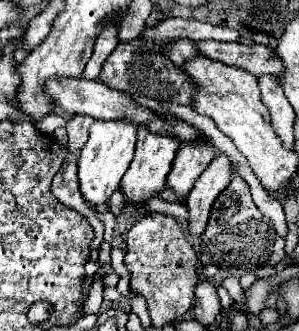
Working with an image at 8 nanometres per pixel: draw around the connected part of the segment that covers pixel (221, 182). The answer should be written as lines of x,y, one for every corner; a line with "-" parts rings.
225,154
215,156
211,164
203,170
203,174
197,178
193,190
187,196
185,206
189,208
189,234
201,236
209,220
209,210
211,204
215,202
215,196
223,192
231,178
233,178
231,160

